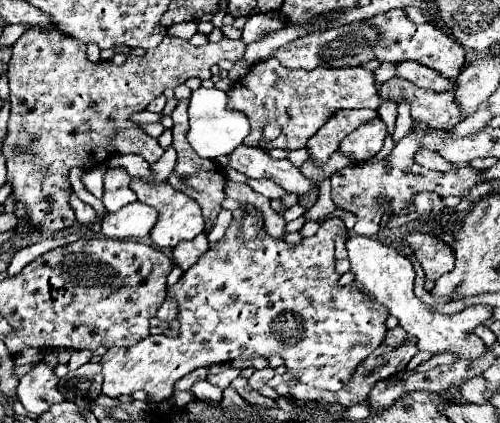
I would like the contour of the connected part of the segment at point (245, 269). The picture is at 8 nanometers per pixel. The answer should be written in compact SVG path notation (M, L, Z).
M245 213L243 221L233 219L225 231L225 237L211 243L209 251L199 257L199 261L179 279L179 283L167 289L169 295L179 303L181 335L177 338L163 334L149 335L127 349L111 347L101 359L103 393L117 397L145 389L149 395L146 403L151 407L167 401L173 395L173 385L197 367L211 367L233 359L269 359L271 355L279 355L295 379L305 385L329 391L343 389L357 365L381 345L387 333L385 321L389 313L383 309L383 305L371 301L371 297L363 297L363 293L359 293L359 285L339 285L341 275L335 271L333 255L333 237L337 233L347 235L345 223L341 219L327 219L319 227L317 235L303 239L301 245L291 249L283 239L271 237L265 231L265 225L251 213Z

